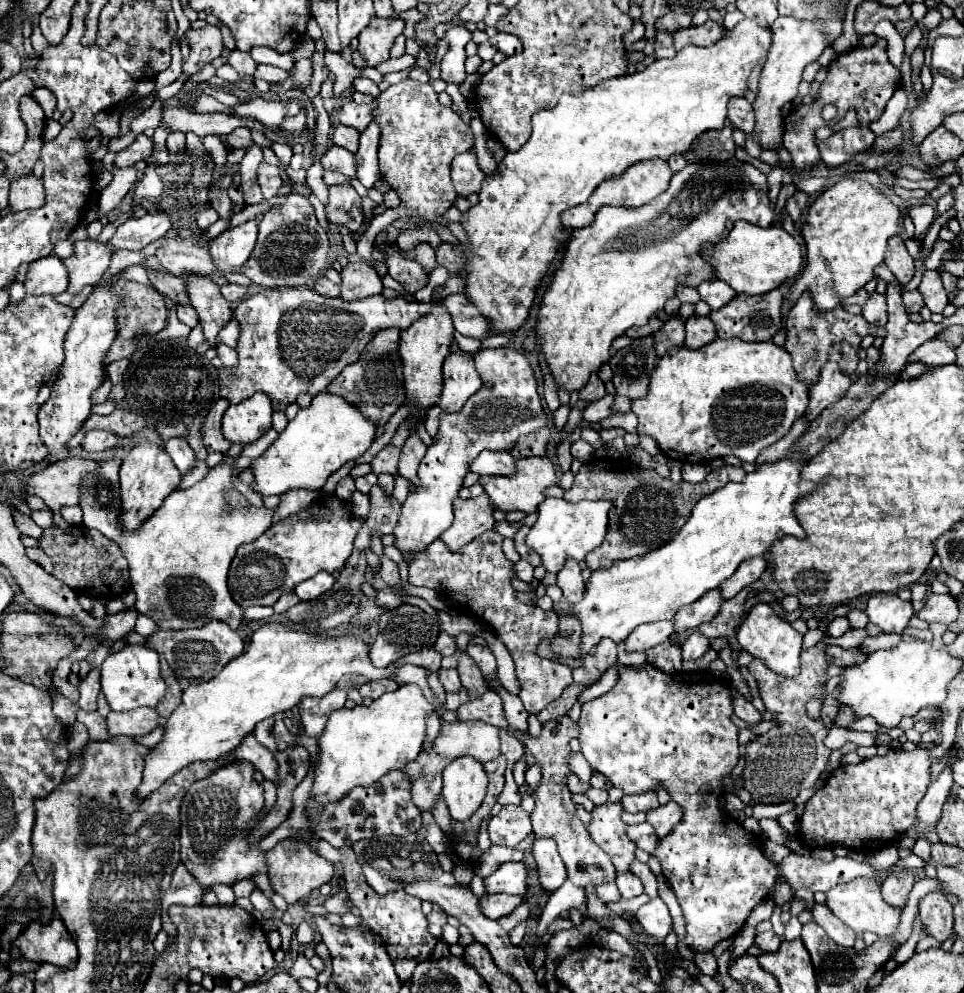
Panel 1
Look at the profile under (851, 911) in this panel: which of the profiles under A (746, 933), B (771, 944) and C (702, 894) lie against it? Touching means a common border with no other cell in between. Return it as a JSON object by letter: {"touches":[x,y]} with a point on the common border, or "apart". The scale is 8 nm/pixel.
{"A":"apart","B":"apart","C":{"touches":[854,878]}}

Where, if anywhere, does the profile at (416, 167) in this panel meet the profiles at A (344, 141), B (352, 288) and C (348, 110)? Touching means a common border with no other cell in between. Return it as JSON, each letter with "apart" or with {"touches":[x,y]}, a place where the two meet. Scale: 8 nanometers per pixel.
{"A":"apart","B":{"touches":[376,271]},"C":{"touches":[375,109]}}

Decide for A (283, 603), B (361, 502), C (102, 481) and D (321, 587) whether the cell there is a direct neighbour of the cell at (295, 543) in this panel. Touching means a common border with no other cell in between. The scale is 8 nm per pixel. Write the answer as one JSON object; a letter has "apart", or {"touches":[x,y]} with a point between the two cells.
{"A":{"touches":[280,596]},"B":{"touches":[354,513]},"C":{"touches":[230,566]},"D":{"touches":[312,577]}}

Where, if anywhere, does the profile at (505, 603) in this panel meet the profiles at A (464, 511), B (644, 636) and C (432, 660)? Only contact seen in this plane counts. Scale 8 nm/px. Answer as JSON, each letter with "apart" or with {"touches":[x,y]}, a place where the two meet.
{"A":{"touches":[464,544]},"B":"apart","C":"apart"}

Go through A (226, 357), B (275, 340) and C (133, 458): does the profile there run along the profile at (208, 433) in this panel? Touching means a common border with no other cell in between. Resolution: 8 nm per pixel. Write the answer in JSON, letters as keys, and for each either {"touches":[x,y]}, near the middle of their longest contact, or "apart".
{"A":"apart","B":{"touches":[226,398]},"C":"apart"}

